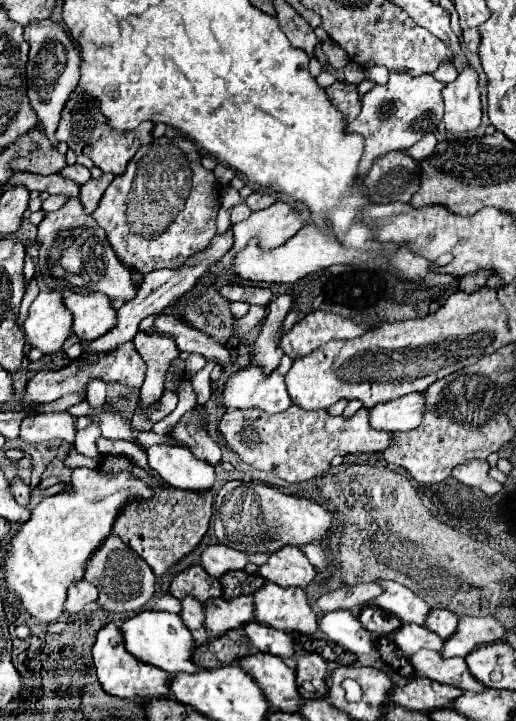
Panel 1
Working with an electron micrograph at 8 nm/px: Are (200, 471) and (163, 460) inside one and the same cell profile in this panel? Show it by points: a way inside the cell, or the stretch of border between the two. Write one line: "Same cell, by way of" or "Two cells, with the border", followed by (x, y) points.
Same cell, by way of (181, 465)

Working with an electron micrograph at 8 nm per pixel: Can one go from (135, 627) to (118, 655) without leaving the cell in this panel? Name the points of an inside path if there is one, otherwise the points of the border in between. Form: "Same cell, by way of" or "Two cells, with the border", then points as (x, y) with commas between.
Two cells, with the border (120, 627), (126, 650), (132, 656), (146, 664), (152, 664), (152, 666), (168, 672), (168, 674), (174, 675)

